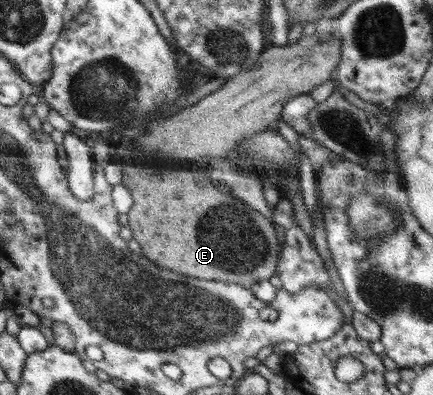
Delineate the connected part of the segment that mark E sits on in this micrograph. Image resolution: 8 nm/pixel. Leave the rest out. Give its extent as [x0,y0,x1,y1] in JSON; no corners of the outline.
[122,169,280,288]

